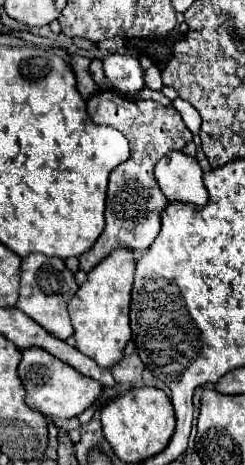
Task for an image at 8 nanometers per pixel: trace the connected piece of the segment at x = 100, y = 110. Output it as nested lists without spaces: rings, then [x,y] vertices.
[[[101,91],[87,101],[87,113],[93,123],[109,125],[119,129],[131,145],[131,159],[119,165],[109,175],[109,191],[107,191],[107,209],[105,209],[105,231],[99,235],[95,245],[79,257],[79,267],[83,271],[91,271],[95,263],[99,263],[107,253],[111,253],[117,245],[127,245],[135,253],[143,253],[161,229],[161,213],[167,207],[167,199],[155,187],[153,167],[157,161],[169,151],[181,151],[191,139],[191,131],[185,127],[179,111],[175,107],[163,107],[155,101],[127,101],[115,91]]]

